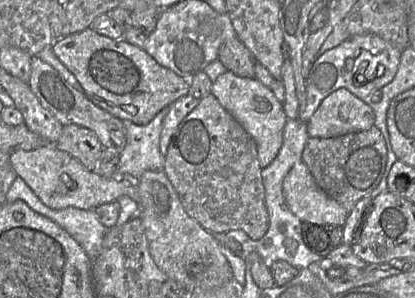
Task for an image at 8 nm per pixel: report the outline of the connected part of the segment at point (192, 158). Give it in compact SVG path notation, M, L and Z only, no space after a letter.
M212 94L202 98L179 124L163 170L186 212L210 233L242 229L253 240L265 236L268 214L255 141Z

